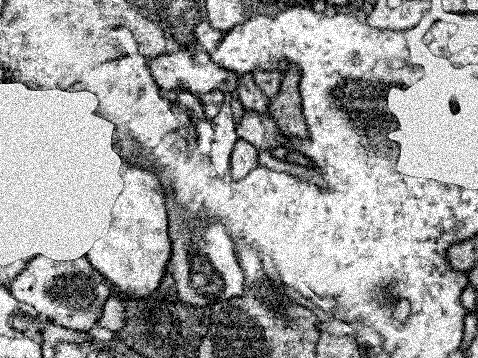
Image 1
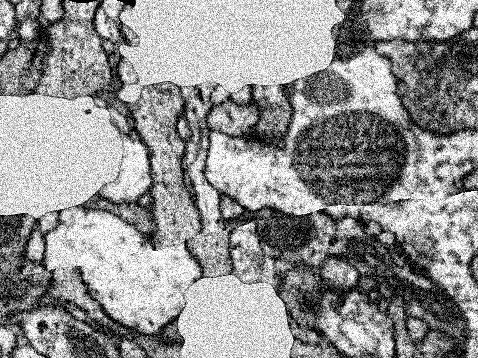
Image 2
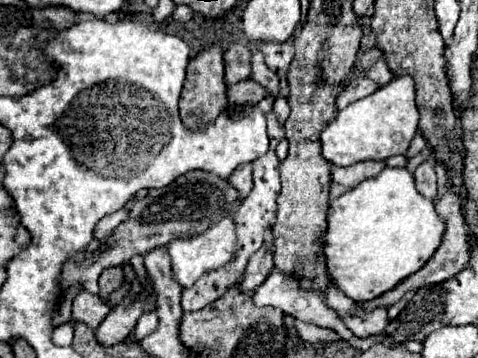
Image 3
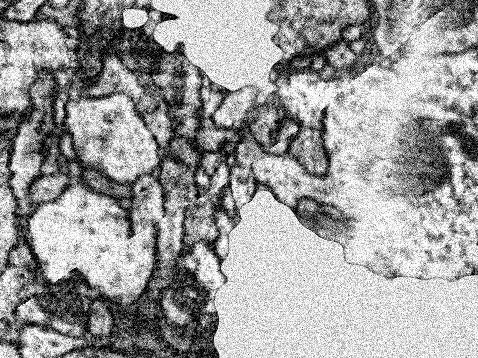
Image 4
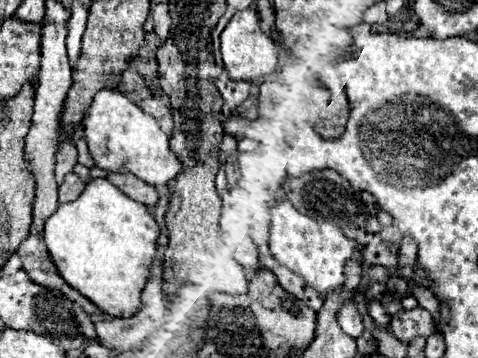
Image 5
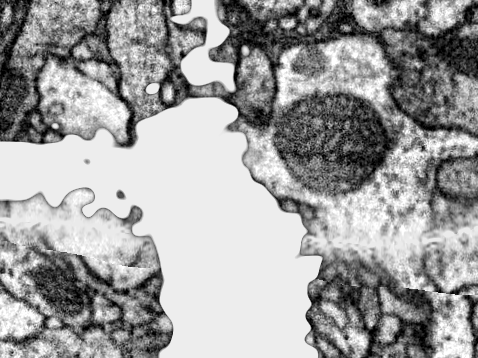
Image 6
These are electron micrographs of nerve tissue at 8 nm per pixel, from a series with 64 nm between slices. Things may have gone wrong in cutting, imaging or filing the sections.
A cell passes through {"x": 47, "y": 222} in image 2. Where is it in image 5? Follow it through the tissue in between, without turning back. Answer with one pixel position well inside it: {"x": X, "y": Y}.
{"x": 73, "y": 186}

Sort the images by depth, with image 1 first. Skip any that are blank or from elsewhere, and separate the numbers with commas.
1, 4, 5, 3, 6, 2

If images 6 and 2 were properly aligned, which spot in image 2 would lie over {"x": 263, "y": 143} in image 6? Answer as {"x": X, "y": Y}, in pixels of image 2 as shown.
{"x": 286, "y": 171}

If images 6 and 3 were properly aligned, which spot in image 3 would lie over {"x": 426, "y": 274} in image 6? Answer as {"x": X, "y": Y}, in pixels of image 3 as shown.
{"x": 26, "y": 247}

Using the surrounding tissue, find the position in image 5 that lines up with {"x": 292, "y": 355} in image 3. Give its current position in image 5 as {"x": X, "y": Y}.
{"x": 205, "y": 340}

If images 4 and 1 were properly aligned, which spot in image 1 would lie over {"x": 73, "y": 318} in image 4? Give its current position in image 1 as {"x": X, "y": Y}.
{"x": 91, "y": 311}

